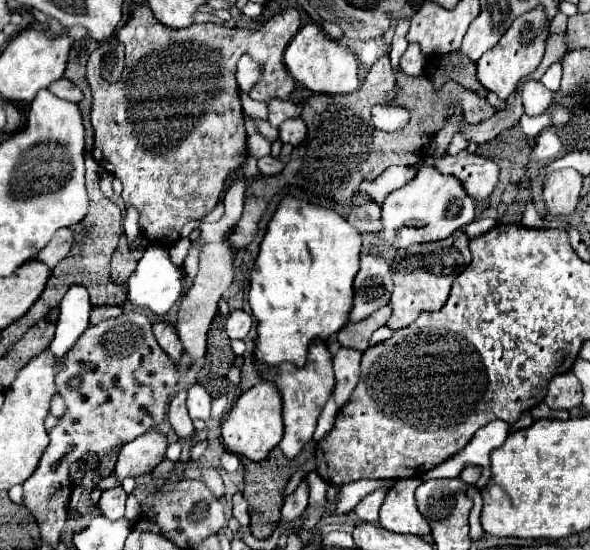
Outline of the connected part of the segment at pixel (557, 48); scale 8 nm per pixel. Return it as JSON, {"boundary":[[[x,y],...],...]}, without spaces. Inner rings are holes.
{"boundary":[[[558,34],[558,36],[550,36],[548,38],[548,44],[546,44],[546,54],[544,54],[544,60],[542,60],[542,64],[540,64],[540,68],[530,76],[530,78],[540,78],[544,72],[546,72],[546,68],[550,66],[550,64],[554,64],[554,62],[558,62],[560,60],[560,56],[566,52],[566,34]]]}

